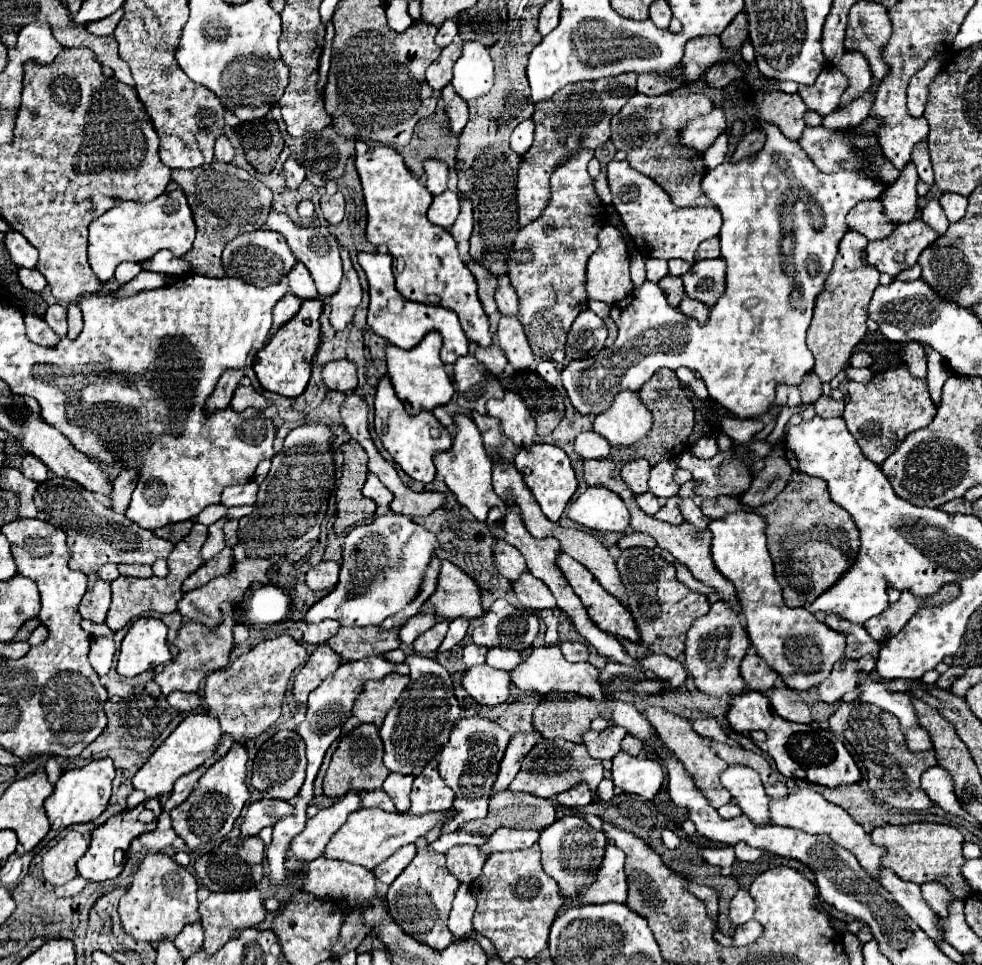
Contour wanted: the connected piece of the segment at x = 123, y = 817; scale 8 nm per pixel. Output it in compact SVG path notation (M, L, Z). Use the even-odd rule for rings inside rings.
M159 797L146 799L144 805L145 806L139 804L139 806L137 806L135 810L131 810L131 812L115 814L115 816L111 816L103 826L99 826L99 828L93 830L89 850L87 850L87 854L85 854L83 858L79 858L79 862L77 862L77 870L79 870L79 874L81 874L85 880L91 880L91 882L103 882L103 880L113 880L113 878L117 878L117 876L121 874L123 868L121 868L121 866L115 866L115 852L117 852L117 850L127 852L129 846L131 846L131 842L133 842L137 836L155 830L157 819L162 812ZM145 808L152 810L155 815L155 820L151 822L151 824L143 824L143 822L139 822L139 818L137 818Z

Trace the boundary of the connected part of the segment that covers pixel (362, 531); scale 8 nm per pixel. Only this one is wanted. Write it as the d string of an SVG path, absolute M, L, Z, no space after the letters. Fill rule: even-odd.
M401 514L381 516L367 526L353 528L345 536L337 586L331 594L313 604L303 620L311 624L329 618L341 622L341 626L381 624L385 618L403 610L417 596L435 546L435 534Z

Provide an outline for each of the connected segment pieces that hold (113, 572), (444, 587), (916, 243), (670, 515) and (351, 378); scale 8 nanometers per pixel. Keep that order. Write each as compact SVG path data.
M103 564L99 570L97 570L97 576L105 582L113 582L117 576L119 576L119 570L115 564Z
M449 560L441 562L441 572L437 588L429 598L429 604L435 610L437 620L455 620L455 618L479 618L483 614L481 594L473 578L459 570Z
M911 220L899 224L893 236L867 246L867 262L889 276L897 276L901 270L917 264L919 254L931 246L941 234L933 232L923 220Z
M679 496L669 498L669 500L665 502L665 506L655 514L655 518L657 518L657 520L663 520L663 522L667 522L667 524L673 524L673 526L681 524L681 522L683 522L683 516L681 516L681 512L679 512L679 508L677 508L679 500L681 500Z
M347 358L333 360L323 368L323 382L327 384L329 390L349 394L357 386L357 366Z

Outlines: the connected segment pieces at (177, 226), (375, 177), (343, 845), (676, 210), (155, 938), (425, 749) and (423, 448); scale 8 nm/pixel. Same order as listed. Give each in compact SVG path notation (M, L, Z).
M181 188L165 192L151 202L121 202L89 226L89 264L93 272L107 282L121 262L143 262L159 250L171 250L175 256L189 252L195 240L195 222Z
M357 142L357 154L355 154L355 166L357 172L361 176L361 184L363 184L363 192L365 192L365 204L367 204L367 240L373 246L387 246L389 254L393 256L393 260L403 260L405 266L401 272L395 272L395 280L397 280L397 290L401 292L403 298L413 300L413 302L421 302L427 306L441 306L447 310L453 310L459 320L461 326L469 338L469 342L475 342L477 346L489 346L493 342L493 336L489 332L489 318L477 298L477 282L475 276L469 272L469 268L463 264L463 260L459 258L457 252L457 242L453 240L453 236L449 236L449 232L441 226L435 226L427 220L427 208L433 200L431 192L409 172L409 168L405 166L401 154L391 148L391 146L367 146L365 142Z
M359 808L349 814L347 822L333 834L329 844L325 846L325 856L333 860L345 860L351 864L365 866L367 870L373 870L377 864L387 860L393 852L397 852L401 846L417 842L421 836L425 836L437 822L451 822L455 816L455 810L447 812L431 812L423 816L413 814L391 814L381 808Z
M627 160L609 162L607 182L613 196L613 206L645 258L665 258L665 260L681 258L693 264L697 246L703 240L717 236L721 230L721 212L715 206L695 206L695 208L675 206L659 184L633 170Z
M149 854L133 876L133 884L119 902L123 930L135 940L157 944L159 940L175 940L181 928L199 922L197 880L167 854Z
M413 654L407 656L405 664L411 668L411 682L401 692L393 708L387 712L385 722L379 730L385 744L383 764L391 772L419 774L449 740L449 734L459 720L461 708L455 698L449 672L437 660Z
M381 378L375 396L375 430L385 446L385 450L393 456L393 460L409 474L413 480L429 484L435 478L435 464L433 456L437 452L445 452L451 448L451 434L441 426L441 422L431 412L421 412L417 416L407 414L405 406L393 392L389 378Z

